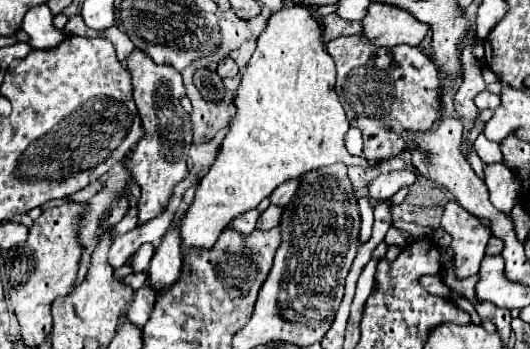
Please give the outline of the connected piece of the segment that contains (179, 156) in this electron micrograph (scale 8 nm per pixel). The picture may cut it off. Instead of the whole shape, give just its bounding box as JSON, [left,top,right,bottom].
[126,48,192,224]

